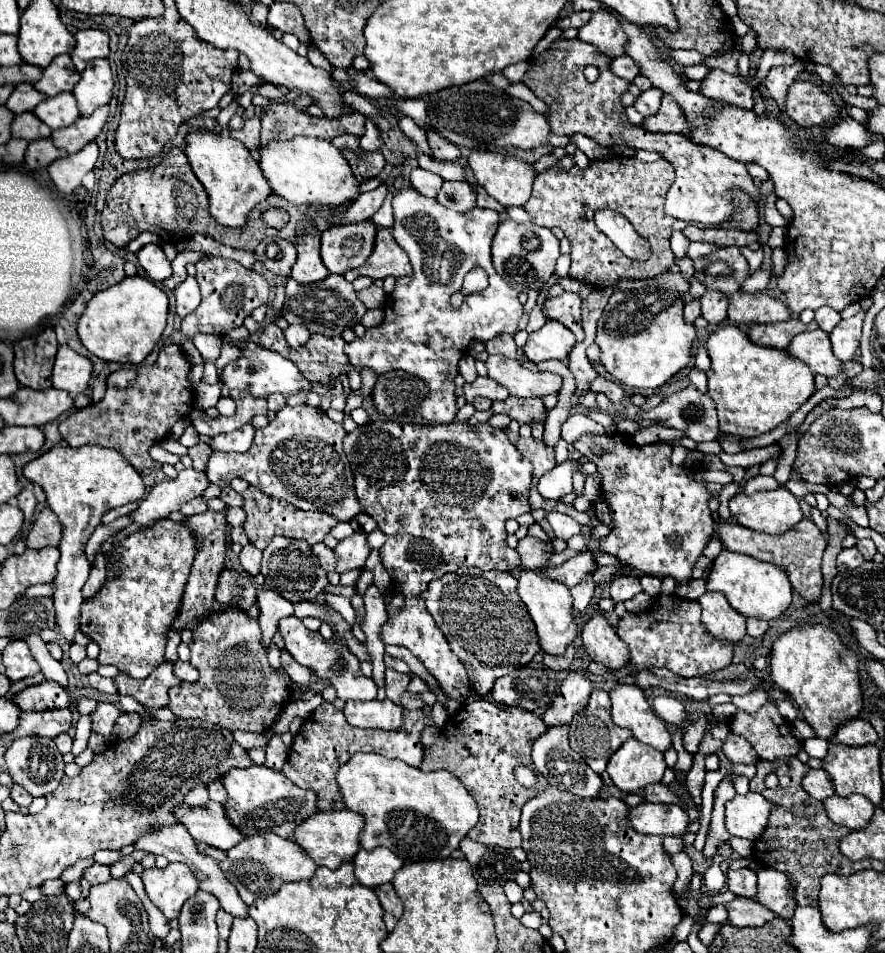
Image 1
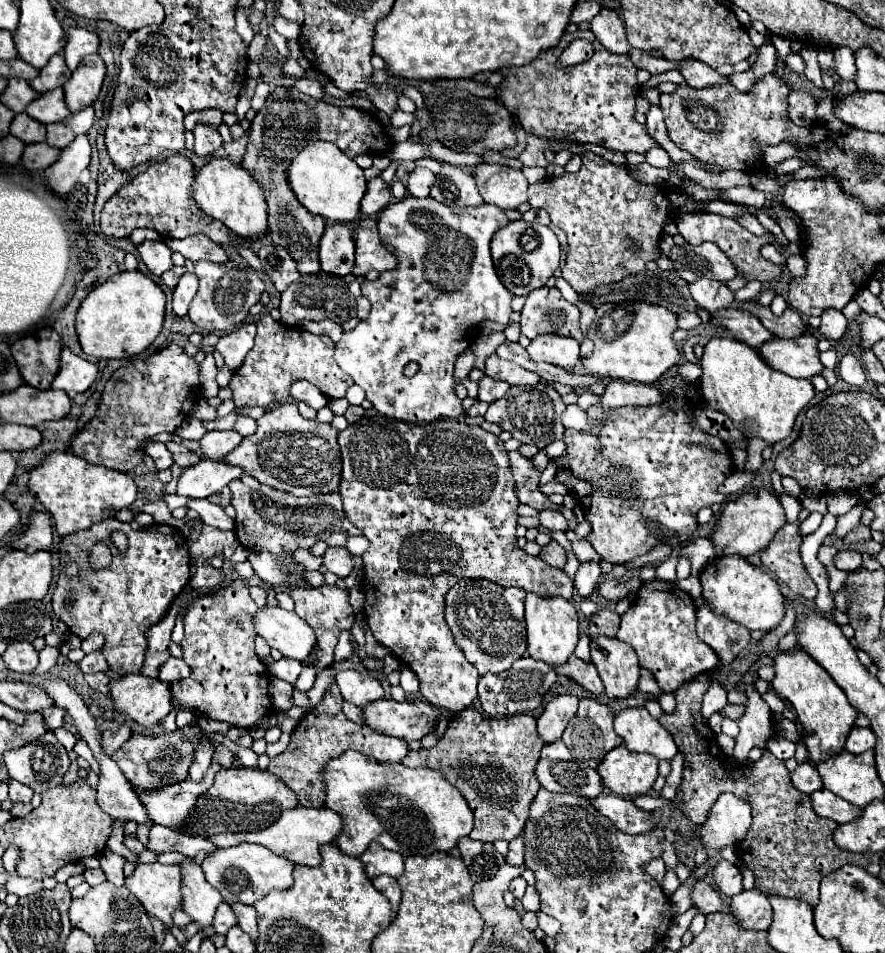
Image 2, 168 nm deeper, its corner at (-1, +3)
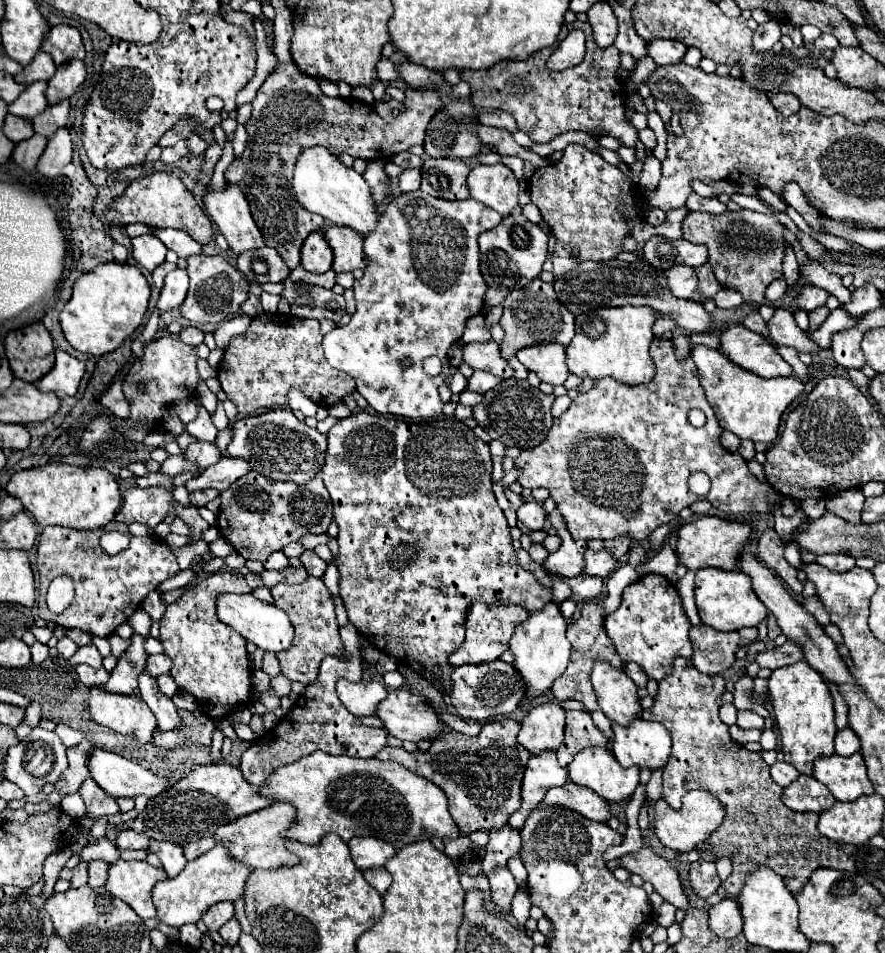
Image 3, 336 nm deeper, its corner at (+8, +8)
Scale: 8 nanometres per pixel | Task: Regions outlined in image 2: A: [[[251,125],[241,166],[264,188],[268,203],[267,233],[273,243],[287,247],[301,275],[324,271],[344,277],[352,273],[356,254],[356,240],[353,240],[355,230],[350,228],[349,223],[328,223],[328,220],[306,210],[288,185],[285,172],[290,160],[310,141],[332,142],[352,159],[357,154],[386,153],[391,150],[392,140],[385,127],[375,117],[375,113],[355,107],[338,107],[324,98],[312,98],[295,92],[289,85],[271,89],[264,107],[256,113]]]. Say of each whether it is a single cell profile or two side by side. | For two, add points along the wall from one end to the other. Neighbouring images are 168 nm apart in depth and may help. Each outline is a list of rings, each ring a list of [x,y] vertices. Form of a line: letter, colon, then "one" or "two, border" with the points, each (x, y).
A: two, border (328, 223), (324, 227), (318, 243), (317, 254), (321, 270)

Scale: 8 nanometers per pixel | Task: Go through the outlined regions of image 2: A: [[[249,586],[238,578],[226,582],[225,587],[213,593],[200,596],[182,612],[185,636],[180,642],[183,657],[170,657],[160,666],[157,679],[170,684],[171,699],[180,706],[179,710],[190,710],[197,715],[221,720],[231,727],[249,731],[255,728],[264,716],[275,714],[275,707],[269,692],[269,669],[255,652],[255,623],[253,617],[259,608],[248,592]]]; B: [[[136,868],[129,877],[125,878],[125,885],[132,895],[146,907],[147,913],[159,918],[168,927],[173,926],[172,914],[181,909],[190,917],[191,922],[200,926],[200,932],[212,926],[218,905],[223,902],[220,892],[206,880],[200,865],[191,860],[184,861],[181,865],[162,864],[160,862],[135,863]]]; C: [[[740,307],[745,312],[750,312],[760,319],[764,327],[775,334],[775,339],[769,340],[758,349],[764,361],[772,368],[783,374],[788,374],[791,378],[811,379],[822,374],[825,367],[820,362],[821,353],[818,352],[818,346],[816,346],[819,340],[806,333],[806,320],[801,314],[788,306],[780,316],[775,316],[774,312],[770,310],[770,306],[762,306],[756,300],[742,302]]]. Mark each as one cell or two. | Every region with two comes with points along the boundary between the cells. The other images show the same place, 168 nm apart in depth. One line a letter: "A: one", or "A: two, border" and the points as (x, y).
A: two, border (183, 657), (183, 661), (191, 669), (191, 672), (170, 684)
B: two, border (181, 865), (182, 887), (181, 908)
C: two, border (805, 334), (790, 338), (775, 337)

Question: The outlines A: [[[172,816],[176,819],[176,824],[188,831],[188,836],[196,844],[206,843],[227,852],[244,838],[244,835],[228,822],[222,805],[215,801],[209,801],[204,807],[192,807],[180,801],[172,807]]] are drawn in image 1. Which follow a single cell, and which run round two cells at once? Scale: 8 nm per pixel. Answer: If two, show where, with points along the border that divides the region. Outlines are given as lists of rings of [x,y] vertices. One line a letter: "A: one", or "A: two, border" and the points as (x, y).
A: one

